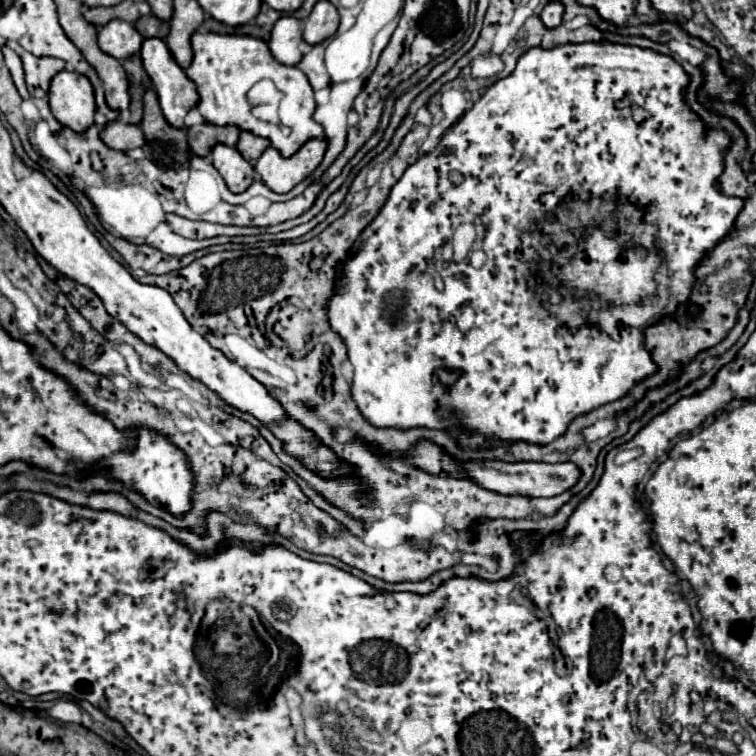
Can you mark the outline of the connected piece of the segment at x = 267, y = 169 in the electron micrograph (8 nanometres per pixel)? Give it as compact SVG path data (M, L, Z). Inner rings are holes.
M324 138L308 140L294 156L284 158L276 148L266 148L256 162L256 172L262 176L264 184L278 192L290 192L296 184L306 180L322 162L328 142Z

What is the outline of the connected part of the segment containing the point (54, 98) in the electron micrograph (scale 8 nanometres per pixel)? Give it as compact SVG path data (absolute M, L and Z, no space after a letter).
M62 70L52 78L50 108L54 118L74 132L86 132L94 124L94 88L82 74Z

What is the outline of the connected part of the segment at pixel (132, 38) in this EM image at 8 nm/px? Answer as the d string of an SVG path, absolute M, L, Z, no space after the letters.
M112 20L98 32L98 46L108 56L116 60L130 58L142 46L142 36L136 32L134 24L126 20Z

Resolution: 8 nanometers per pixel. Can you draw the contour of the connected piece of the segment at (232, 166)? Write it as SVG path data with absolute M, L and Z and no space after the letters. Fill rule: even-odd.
M214 146L212 150L212 160L228 188L238 194L244 192L252 182L254 182L254 168L248 160L242 158L242 154L236 148L230 146Z

